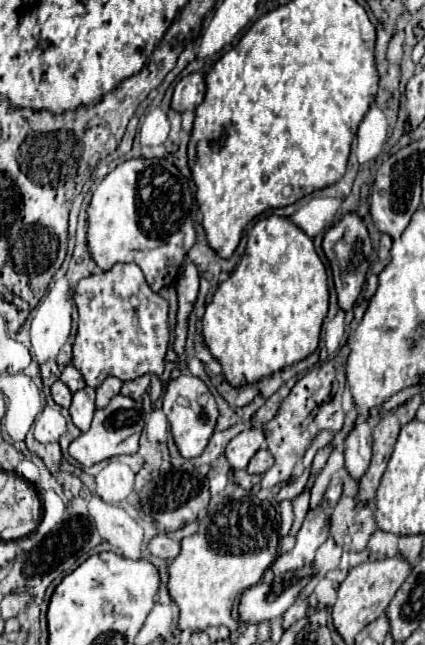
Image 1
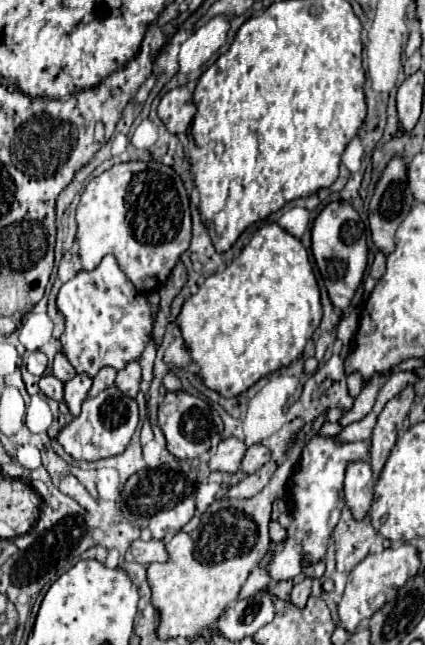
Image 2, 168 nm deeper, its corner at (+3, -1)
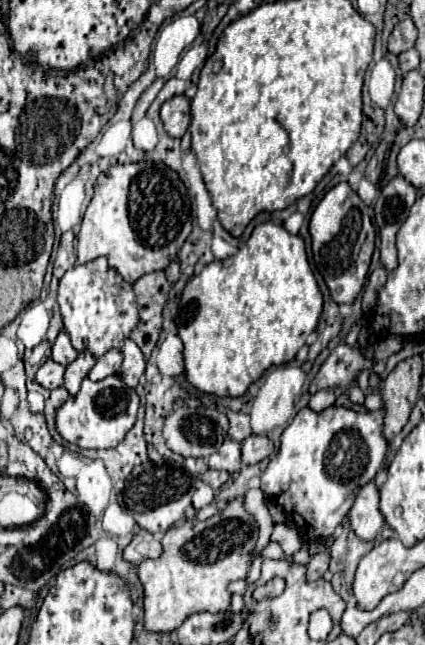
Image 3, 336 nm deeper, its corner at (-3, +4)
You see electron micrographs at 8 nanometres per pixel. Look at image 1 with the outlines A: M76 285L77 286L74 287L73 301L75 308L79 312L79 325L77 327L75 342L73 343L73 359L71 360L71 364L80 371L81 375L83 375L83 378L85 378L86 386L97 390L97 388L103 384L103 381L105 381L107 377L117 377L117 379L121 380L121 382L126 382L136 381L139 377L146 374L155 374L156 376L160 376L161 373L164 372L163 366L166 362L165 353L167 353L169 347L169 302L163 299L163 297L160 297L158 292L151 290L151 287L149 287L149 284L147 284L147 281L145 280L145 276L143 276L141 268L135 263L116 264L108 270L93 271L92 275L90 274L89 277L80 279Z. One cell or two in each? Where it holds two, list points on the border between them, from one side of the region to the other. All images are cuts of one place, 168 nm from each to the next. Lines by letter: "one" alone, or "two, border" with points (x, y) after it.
A: one

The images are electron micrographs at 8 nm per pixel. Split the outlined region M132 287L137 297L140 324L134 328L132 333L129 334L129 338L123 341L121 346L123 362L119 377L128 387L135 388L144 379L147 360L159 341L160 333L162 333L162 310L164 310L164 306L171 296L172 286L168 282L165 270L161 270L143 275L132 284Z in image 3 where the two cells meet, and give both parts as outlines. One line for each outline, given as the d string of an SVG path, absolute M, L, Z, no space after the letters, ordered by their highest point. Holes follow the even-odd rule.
M161 270L143 275L132 287L137 297L140 324L129 334L129 339L138 345L144 360L148 360L162 333L162 310L171 296L172 286L165 270Z
M126 339L121 346L123 362L119 377L128 387L135 388L145 376L147 360L144 360L142 351L132 339Z

